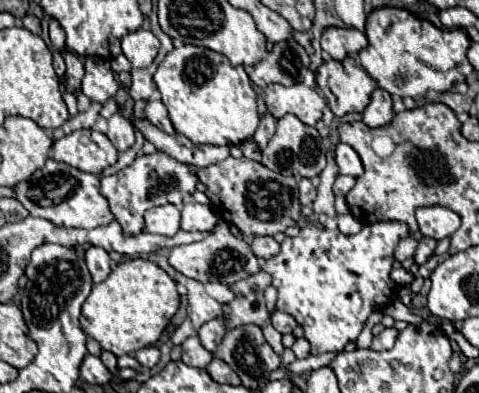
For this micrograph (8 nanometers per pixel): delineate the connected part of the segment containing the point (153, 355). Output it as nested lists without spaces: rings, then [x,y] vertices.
[[[146,346],[146,348],[138,350],[138,352],[134,354],[134,358],[136,358],[144,368],[152,368],[152,366],[156,366],[156,362],[158,362],[158,358],[160,358],[160,350],[158,350],[156,346]]]

